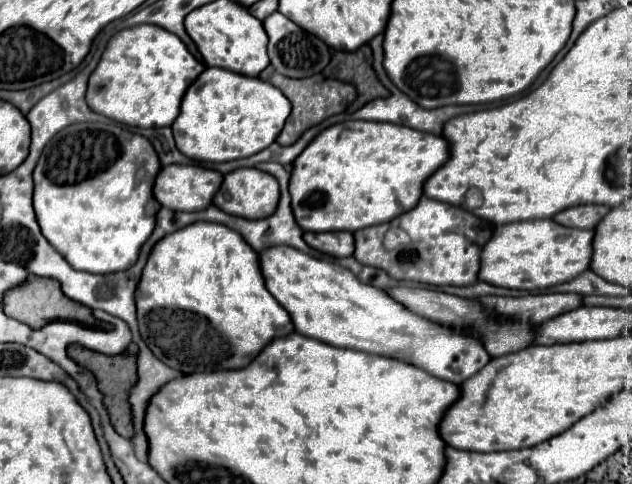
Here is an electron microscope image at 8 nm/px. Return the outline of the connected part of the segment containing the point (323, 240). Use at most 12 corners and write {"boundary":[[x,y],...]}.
{"boundary":[[304,233],[330,257],[354,253],[352,233]]}

